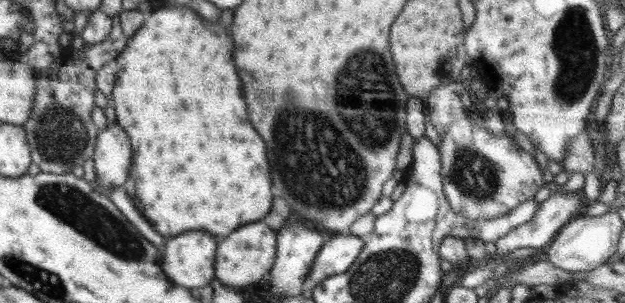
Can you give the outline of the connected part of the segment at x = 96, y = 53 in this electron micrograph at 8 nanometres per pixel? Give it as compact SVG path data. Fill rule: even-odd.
M113 18L112 30L100 44L84 50L78 44L70 45L67 51L62 51L59 60L36 74L37 96L31 118L24 124L24 132L32 150L32 162L42 172L70 174L75 166L82 166L93 155L94 142L100 131L90 120L90 112L94 110L94 94L99 90L96 88L96 72L115 61L128 41L121 29L121 22Z

